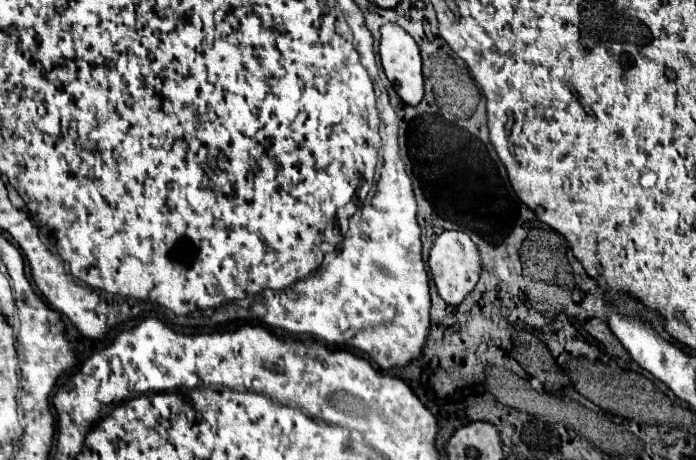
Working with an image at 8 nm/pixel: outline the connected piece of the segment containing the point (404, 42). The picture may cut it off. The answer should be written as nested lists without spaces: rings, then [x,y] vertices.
[[[384,23],[380,35],[380,61],[388,81],[404,103],[418,105],[424,87],[418,43],[396,23]]]

